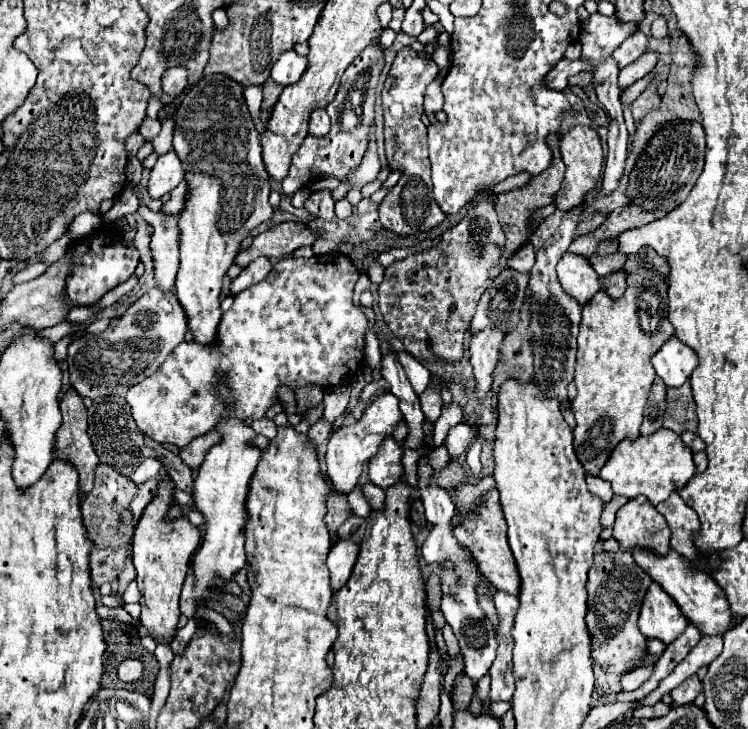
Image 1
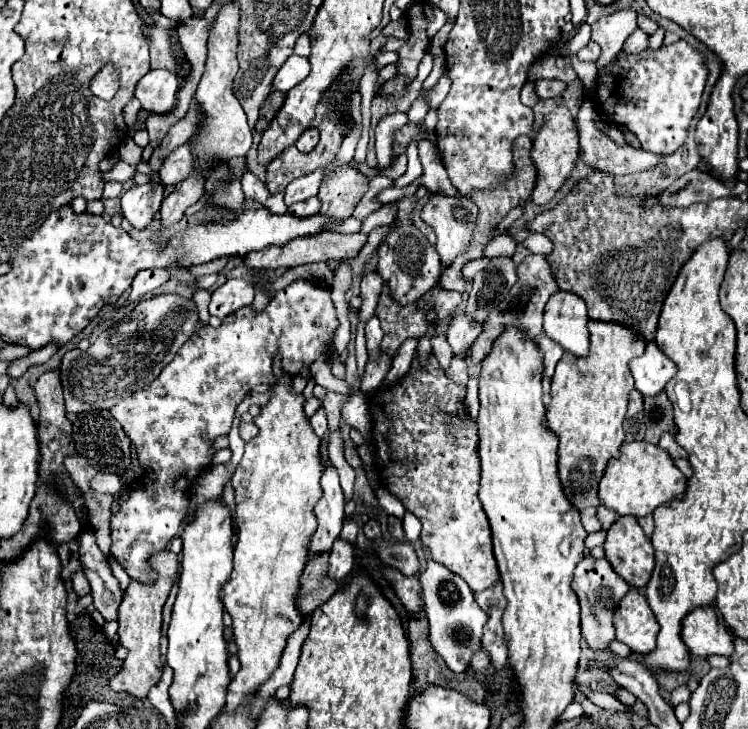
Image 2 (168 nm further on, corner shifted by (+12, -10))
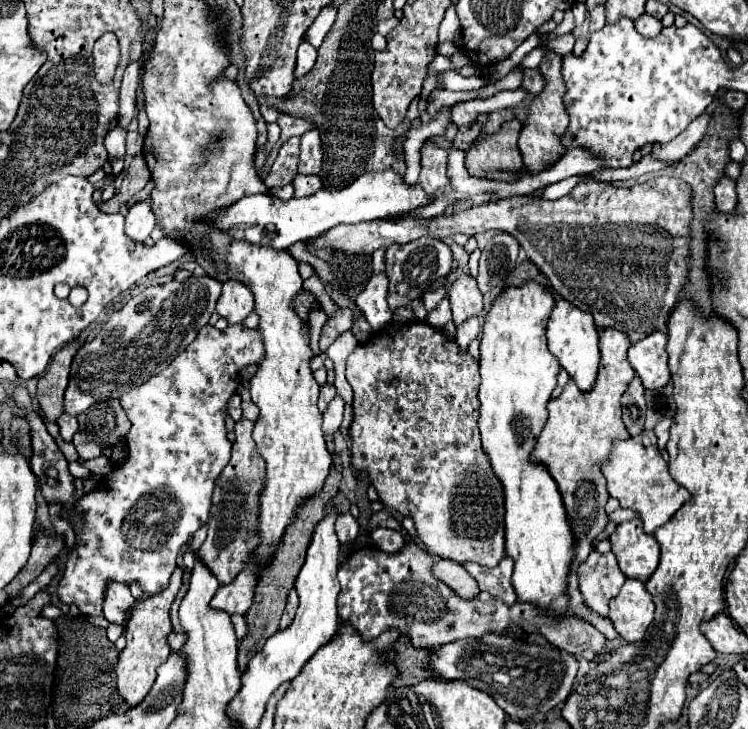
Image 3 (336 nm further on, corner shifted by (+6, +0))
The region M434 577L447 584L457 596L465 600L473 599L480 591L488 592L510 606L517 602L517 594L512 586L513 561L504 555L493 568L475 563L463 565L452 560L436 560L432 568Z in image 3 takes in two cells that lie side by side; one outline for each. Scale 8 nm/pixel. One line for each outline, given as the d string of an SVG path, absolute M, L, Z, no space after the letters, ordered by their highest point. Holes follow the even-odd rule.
M504 555L504 558L493 568L475 563L464 563L463 566L470 576L478 581L480 591L488 592L495 598L500 598L508 606L517 602L517 594L511 582L513 561L510 556Z
M436 560L432 572L460 598L471 600L480 592L478 581L470 576L463 565L452 560Z

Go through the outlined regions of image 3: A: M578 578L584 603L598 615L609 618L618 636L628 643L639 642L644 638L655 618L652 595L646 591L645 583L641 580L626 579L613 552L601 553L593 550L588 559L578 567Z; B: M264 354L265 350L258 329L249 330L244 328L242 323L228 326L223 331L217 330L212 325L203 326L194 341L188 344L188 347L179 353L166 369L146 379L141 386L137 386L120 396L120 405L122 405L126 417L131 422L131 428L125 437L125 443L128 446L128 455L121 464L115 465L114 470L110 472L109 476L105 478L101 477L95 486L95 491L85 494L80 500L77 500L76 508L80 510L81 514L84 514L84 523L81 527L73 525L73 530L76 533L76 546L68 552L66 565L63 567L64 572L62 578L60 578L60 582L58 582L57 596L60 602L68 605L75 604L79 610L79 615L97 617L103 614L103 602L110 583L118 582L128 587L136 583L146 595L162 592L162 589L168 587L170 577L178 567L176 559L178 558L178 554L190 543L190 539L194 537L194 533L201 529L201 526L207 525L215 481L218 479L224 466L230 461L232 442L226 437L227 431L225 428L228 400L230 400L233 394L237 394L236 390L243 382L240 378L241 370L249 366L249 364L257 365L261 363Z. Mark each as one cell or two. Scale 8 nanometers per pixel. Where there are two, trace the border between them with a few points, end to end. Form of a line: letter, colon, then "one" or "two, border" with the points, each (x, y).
A: two, border (627, 579), (607, 603), (607, 617)
B: one

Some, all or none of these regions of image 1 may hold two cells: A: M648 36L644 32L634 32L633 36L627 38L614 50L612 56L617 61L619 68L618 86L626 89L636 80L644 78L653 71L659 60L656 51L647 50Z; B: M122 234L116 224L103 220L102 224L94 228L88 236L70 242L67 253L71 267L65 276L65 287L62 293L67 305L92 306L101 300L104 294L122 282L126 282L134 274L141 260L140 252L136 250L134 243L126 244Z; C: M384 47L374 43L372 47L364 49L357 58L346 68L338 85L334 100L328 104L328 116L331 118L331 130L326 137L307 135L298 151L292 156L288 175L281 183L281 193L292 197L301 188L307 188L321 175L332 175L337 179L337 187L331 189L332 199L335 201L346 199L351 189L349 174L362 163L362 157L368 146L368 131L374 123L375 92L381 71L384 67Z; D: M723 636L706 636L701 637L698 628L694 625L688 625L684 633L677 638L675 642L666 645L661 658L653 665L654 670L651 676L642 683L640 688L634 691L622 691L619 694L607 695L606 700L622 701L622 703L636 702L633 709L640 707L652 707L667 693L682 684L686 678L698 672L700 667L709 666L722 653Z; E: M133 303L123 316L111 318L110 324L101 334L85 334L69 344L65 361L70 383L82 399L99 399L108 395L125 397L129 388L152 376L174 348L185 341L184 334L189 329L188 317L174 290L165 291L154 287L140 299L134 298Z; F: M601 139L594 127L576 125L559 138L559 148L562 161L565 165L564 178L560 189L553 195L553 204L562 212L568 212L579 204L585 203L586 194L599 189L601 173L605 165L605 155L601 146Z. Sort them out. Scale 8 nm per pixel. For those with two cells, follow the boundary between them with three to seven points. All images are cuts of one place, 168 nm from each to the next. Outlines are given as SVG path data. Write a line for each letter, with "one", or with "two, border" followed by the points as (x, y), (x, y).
A: two, border (646, 48), (634, 61), (620, 68)
B: one
C: one
D: two, border (701, 637), (656, 687), (643, 698), (635, 701)
E: one
F: one

